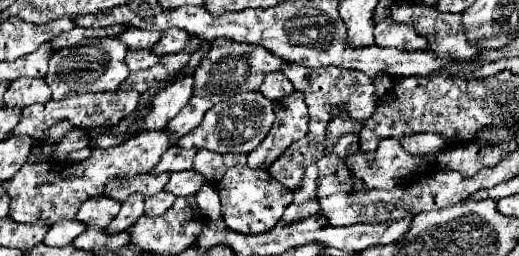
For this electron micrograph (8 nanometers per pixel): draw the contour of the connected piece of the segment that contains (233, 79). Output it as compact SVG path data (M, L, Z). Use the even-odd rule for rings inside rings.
M214 40L212 50L202 58L198 70L192 74L194 76L194 96L190 98L188 106L184 110L180 110L180 114L176 118L172 118L170 124L166 124L166 130L172 132L172 140L176 142L180 136L184 136L192 128L196 128L202 122L204 114L214 104L226 100L230 96L236 96L236 94L258 90L262 86L262 80L266 78L266 74L276 72L282 66L286 66L286 60L278 60L278 56L274 56L272 52L266 52L266 48L258 48L256 44L234 44L234 40Z

